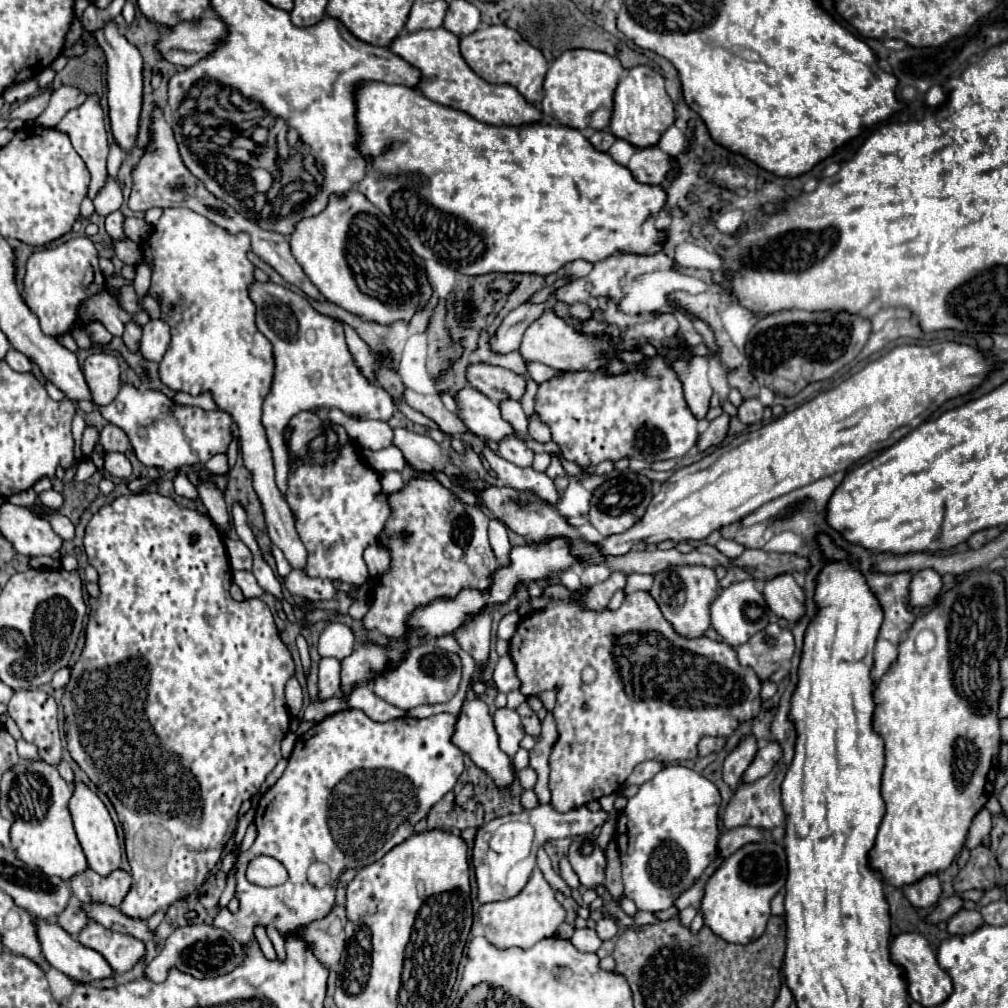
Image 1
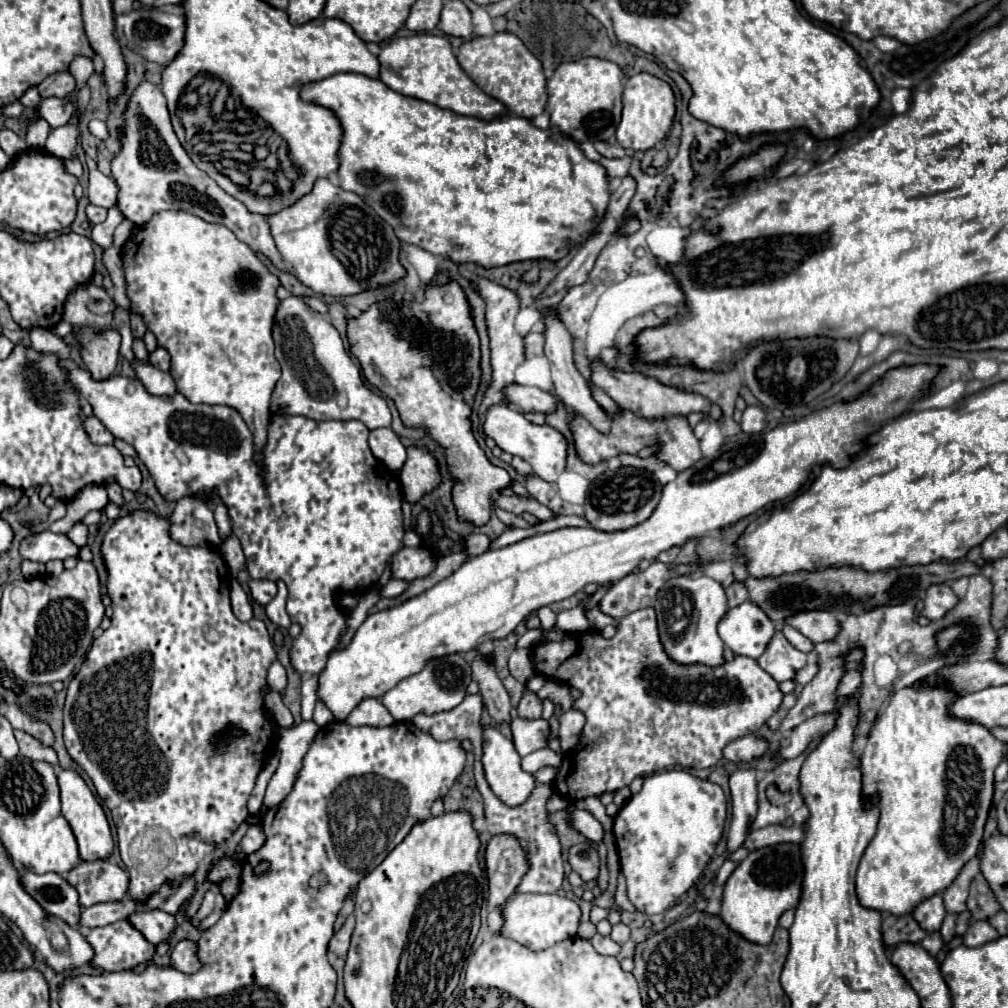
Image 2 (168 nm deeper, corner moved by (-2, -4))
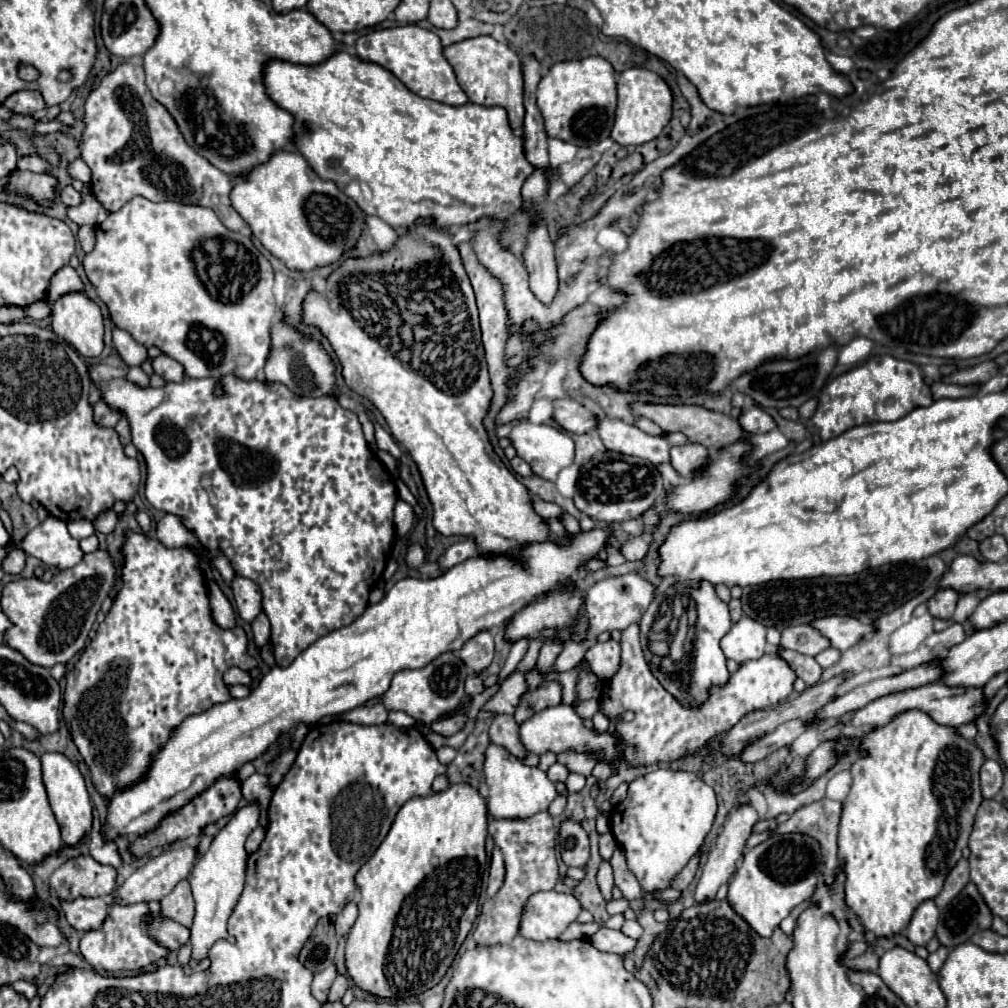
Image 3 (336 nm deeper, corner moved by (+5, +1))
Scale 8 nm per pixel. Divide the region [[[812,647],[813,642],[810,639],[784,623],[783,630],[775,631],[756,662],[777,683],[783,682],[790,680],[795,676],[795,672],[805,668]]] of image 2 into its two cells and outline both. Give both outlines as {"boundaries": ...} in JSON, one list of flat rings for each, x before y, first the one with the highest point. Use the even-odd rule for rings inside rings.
{"boundaries":[[[784,623,783,630,781,631,784,637,788,639,788,642,794,646,797,650,804,653,810,653,813,647,813,642,803,636,801,632,798,632,796,628,792,628,789,624]],[[775,631,762,656,759,656,756,662,779,683,790,680,795,676,795,672,805,668,809,657,809,653,794,648,781,631]]]}

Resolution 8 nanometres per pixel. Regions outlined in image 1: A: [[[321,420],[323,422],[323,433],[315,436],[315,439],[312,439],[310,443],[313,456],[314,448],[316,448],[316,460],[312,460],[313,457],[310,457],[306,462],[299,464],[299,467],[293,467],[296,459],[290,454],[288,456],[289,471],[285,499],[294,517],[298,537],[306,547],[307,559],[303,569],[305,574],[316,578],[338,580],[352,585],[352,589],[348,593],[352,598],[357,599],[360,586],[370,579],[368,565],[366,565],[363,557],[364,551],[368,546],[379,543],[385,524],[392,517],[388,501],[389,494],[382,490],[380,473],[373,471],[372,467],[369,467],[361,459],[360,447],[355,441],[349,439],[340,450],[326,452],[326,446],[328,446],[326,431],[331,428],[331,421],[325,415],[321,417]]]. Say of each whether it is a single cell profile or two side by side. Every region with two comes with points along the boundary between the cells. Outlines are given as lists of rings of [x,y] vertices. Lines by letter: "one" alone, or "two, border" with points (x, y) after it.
A: one

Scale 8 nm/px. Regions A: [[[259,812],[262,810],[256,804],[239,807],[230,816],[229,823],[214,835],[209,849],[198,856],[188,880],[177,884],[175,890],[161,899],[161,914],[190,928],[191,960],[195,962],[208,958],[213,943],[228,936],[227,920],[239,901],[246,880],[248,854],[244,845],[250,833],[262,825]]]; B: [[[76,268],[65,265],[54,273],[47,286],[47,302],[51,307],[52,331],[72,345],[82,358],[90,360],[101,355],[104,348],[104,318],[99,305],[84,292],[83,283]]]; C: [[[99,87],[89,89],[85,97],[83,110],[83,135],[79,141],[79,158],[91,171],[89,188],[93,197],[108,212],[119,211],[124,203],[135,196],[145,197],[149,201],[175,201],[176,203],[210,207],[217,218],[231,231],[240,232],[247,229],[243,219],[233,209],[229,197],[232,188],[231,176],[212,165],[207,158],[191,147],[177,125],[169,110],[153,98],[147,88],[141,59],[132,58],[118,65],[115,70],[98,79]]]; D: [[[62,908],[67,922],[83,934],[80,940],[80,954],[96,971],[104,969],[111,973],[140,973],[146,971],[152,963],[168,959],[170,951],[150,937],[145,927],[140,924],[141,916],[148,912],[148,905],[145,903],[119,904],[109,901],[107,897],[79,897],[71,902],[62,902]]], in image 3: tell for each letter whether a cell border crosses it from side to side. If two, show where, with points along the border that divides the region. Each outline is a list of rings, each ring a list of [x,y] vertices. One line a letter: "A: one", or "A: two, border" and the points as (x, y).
A: two, border (188, 879), (194, 901), (194, 914), (190, 928)
B: two, border (83, 292), (80, 290), (65, 292), (52, 305)
C: one
D: two, border (111, 901), (108, 919), (99, 929), (87, 930), (83, 934)

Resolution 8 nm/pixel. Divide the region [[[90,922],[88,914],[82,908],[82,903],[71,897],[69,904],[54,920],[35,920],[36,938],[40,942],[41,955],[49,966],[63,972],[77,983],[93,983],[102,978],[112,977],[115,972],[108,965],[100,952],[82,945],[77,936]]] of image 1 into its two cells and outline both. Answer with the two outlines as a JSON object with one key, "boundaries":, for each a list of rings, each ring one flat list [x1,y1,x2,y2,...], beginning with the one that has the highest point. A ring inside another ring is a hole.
{"boundaries":[[[71,897,69,904,66,908,57,916,54,921,60,927,64,928,66,932,69,932,72,936,77,937,79,932,84,929,90,918,82,908,82,903,78,902,76,898]],[[49,919,35,920,34,926,36,927,36,938,40,942,41,955,45,962,48,962,50,967,56,968,56,970,69,976,73,981,95,984,96,980,112,977,115,974,104,956,100,955,100,952,82,945,77,937,66,932,56,921]]]}

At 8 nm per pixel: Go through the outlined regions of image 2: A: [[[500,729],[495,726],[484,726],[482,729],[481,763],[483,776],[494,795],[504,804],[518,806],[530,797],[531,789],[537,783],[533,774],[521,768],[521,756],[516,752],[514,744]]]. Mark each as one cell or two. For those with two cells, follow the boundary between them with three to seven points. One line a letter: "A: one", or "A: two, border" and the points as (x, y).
A: one

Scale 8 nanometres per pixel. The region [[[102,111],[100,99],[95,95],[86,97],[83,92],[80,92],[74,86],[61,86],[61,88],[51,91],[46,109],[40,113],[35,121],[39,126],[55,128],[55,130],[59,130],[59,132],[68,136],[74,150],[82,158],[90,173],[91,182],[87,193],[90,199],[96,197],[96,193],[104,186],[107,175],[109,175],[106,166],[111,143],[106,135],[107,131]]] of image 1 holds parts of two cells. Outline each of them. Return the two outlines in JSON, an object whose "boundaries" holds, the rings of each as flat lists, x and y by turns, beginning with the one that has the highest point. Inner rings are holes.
{"boundaries":[[[61,86,52,90,46,109,36,118,35,123,45,128,55,128,68,111,78,108,85,100,87,100,86,95,74,86]],[[93,95,87,97,87,100,85,100,81,106,78,106,78,108,73,108,68,111,68,113,64,115,64,118,60,120,60,123,55,126,55,130,59,130,59,132,68,136,74,150,76,150,78,156,80,156,84,164,86,164,86,168,88,168,91,182,88,187,87,195,90,196,90,199,96,197,96,193,104,186,107,175,109,175,106,166,111,143,106,135,107,131,104,125,104,114,102,111,100,99]]]}

